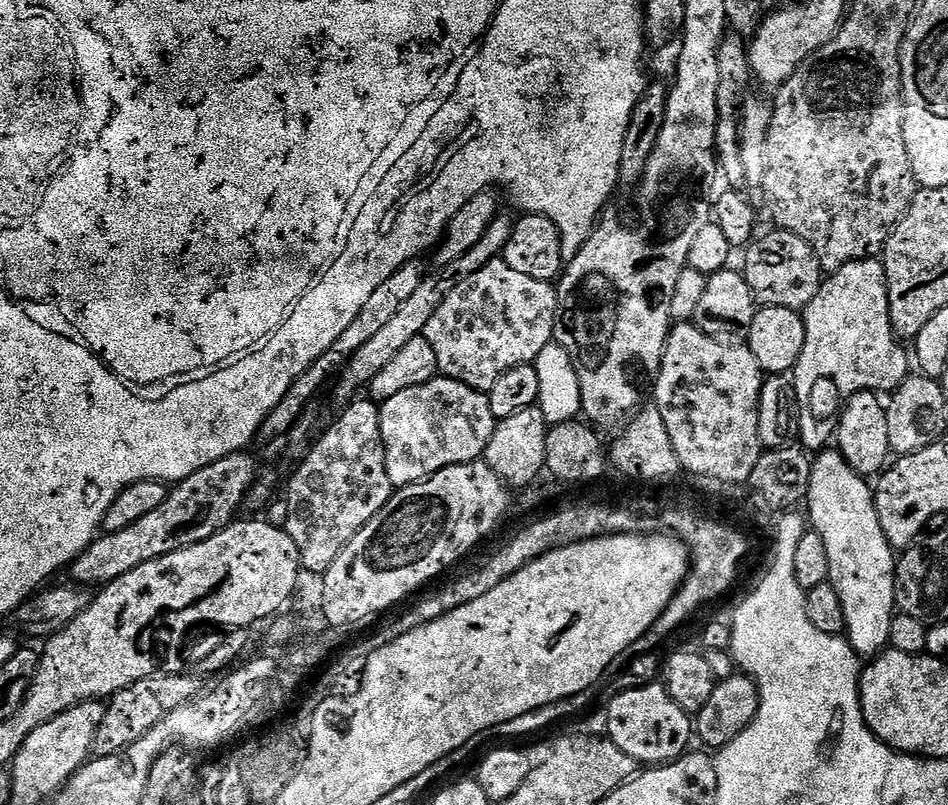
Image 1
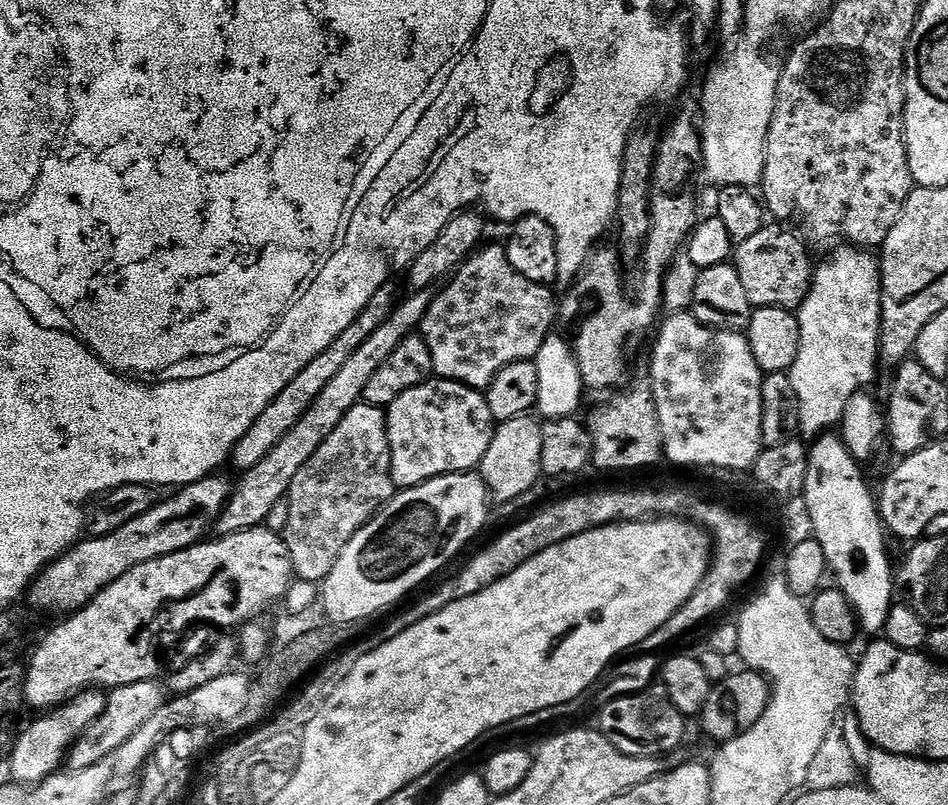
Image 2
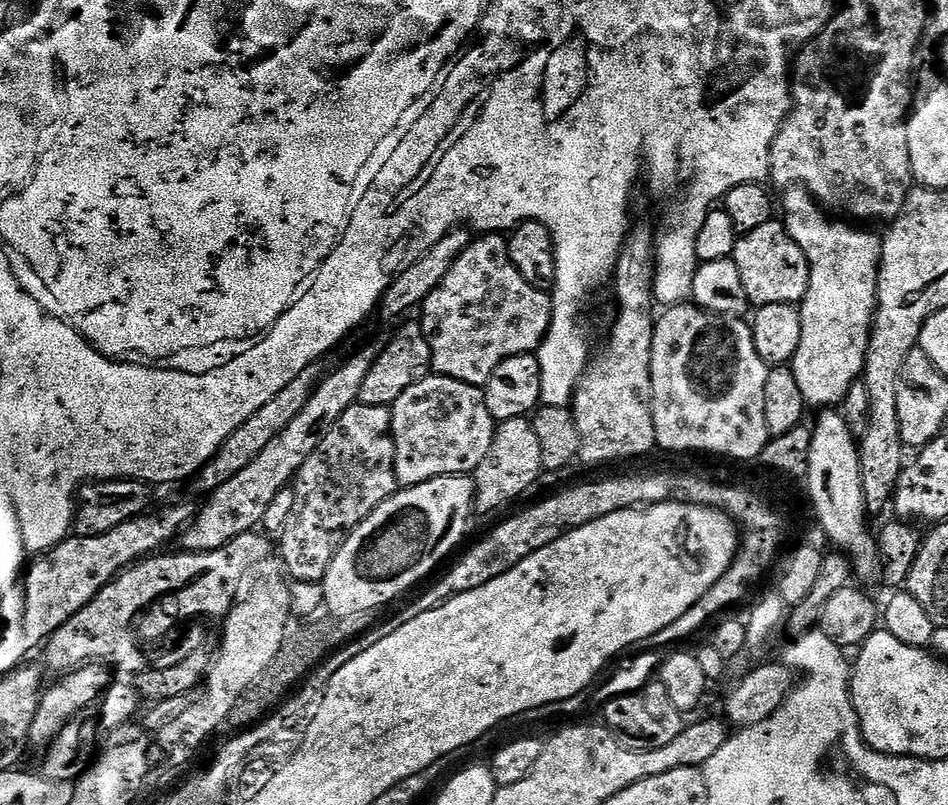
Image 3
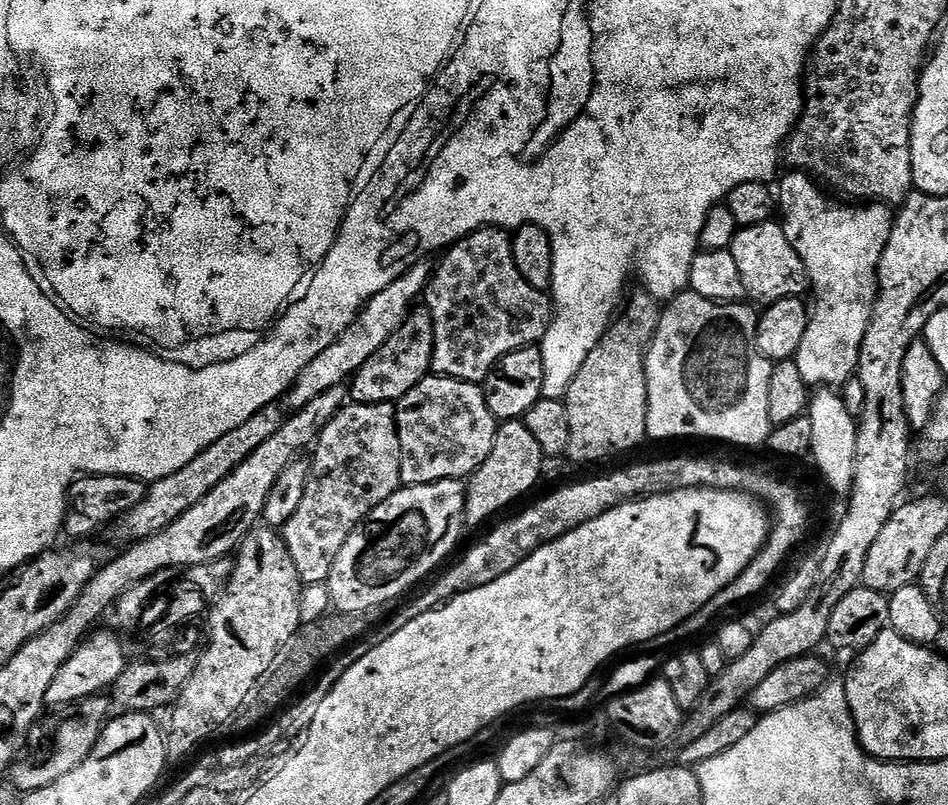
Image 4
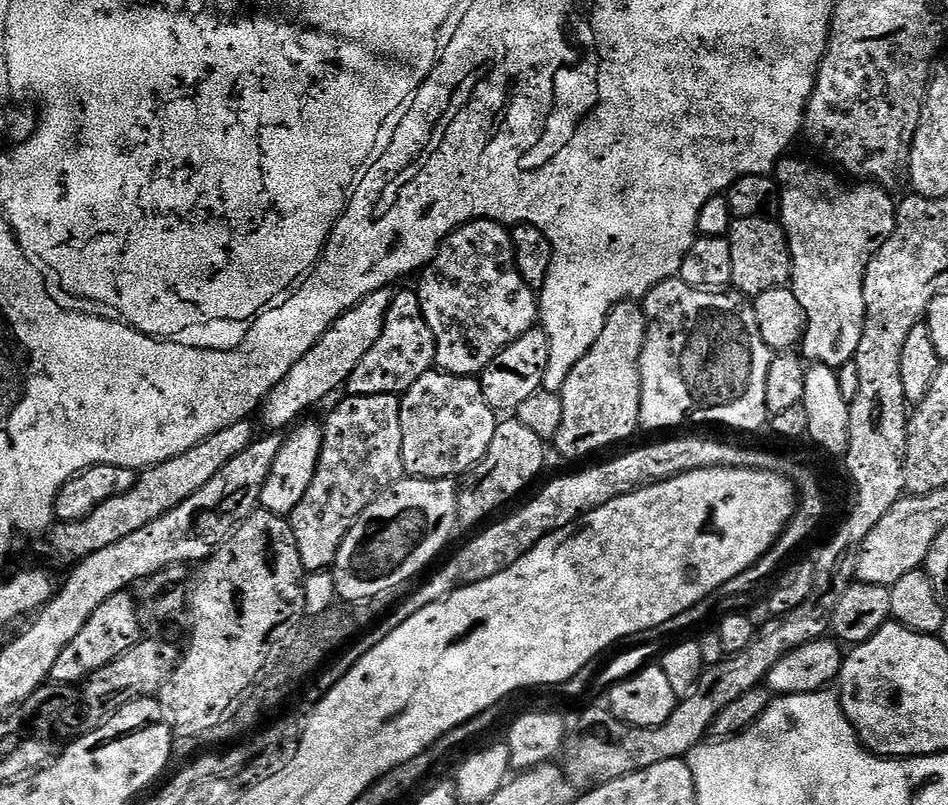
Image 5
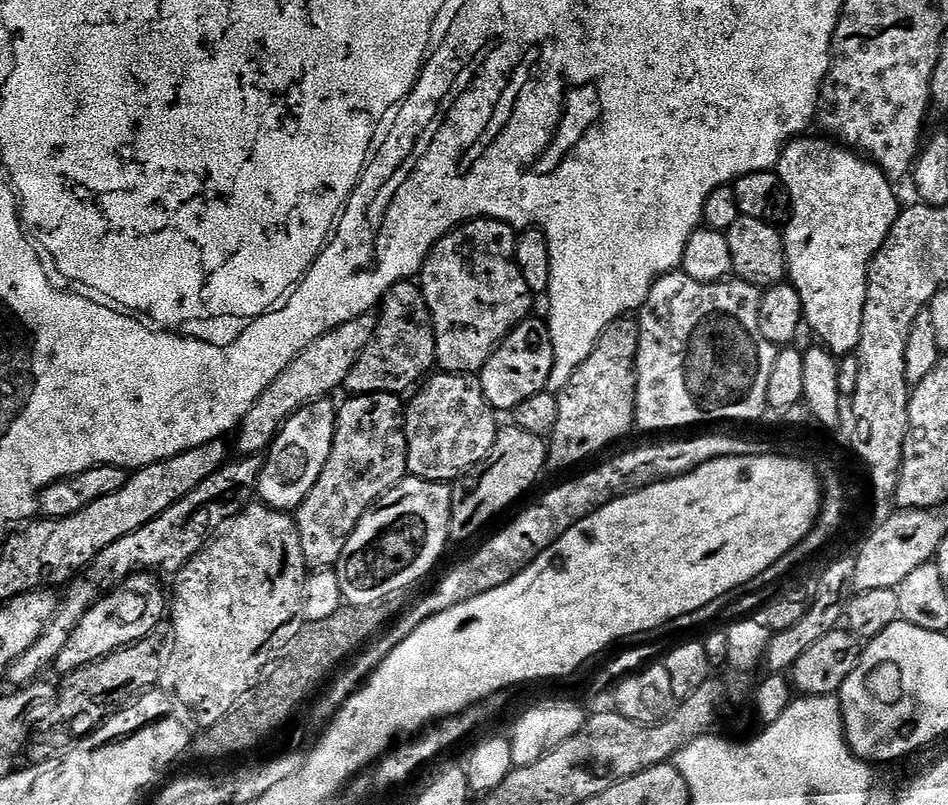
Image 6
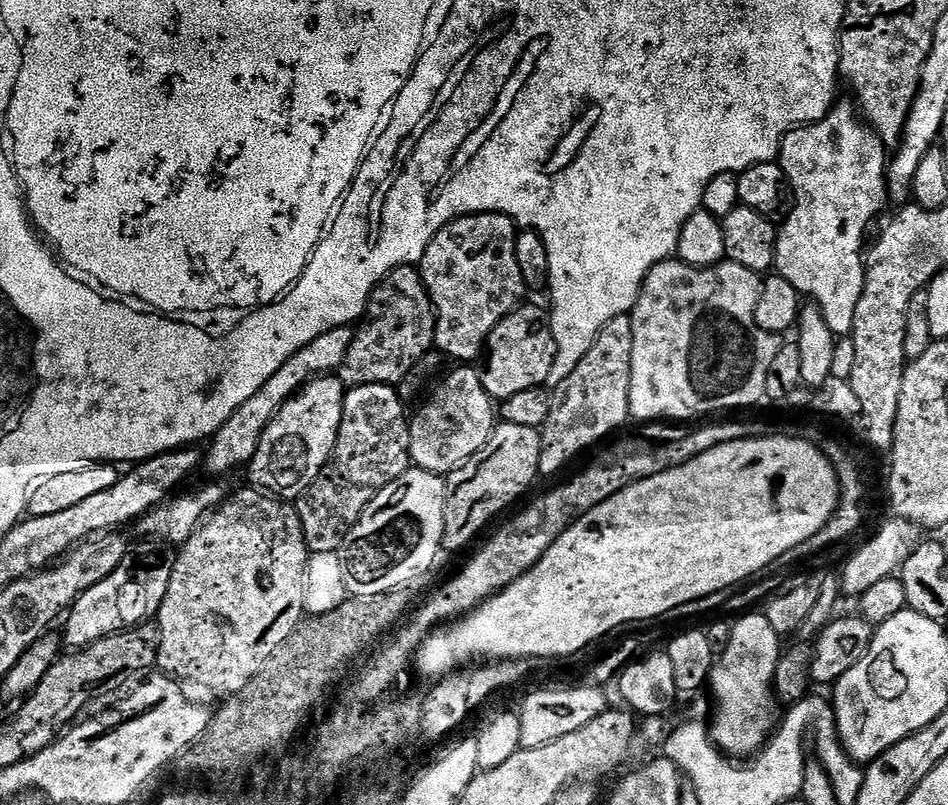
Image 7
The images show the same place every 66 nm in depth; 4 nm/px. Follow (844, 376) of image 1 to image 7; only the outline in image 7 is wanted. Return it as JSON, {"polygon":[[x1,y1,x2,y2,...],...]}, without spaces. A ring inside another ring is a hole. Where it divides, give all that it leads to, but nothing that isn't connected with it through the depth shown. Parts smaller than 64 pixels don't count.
{"polygon":[[837,103,828,115,824,116,817,124,806,124,802,128,793,128,784,136,784,141,780,143,780,154,778,163,784,176,788,179,788,187,791,195,794,197,794,203,791,205,792,213,788,216,788,221,778,228,776,238,776,262,774,265,775,271,782,278,786,278,786,282,790,282,790,286,794,286,794,290,798,290,801,297,808,296,813,305,819,308,822,318,826,318,826,326,830,326,830,330,837,338,851,337,852,327,854,326,854,314,858,310,858,302,864,293,864,273,866,271,866,244,864,248,864,239,868,236,868,231,872,228,872,223,880,216,880,211,884,208,884,199,889,199,890,189,886,179,886,169,890,163,889,157,884,157,886,145,881,140,871,126,862,119,861,113,858,111,855,103,849,104]]}

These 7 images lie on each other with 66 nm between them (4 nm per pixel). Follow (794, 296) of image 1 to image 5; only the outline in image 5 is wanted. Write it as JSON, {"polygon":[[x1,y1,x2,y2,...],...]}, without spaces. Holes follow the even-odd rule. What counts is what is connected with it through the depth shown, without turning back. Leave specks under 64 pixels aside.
{"polygon":[[768,216,733,219,726,238,730,242,730,259,732,265,734,265,731,287,739,292,741,296,755,298,766,294,766,290,783,288,791,281,792,255,788,249,788,236,784,232,783,227,775,219]]}

